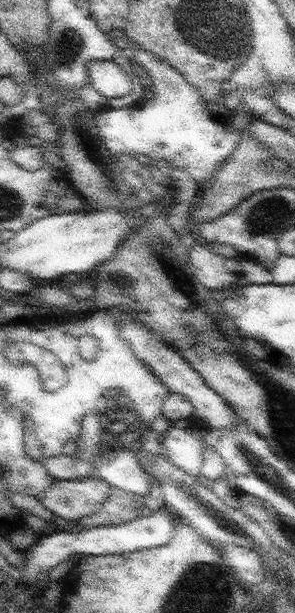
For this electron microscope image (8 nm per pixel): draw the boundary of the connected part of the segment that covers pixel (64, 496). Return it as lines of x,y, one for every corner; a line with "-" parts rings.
103,478
57,479
44,491
41,503
63,519
83,519
99,511
111,491
111,483

